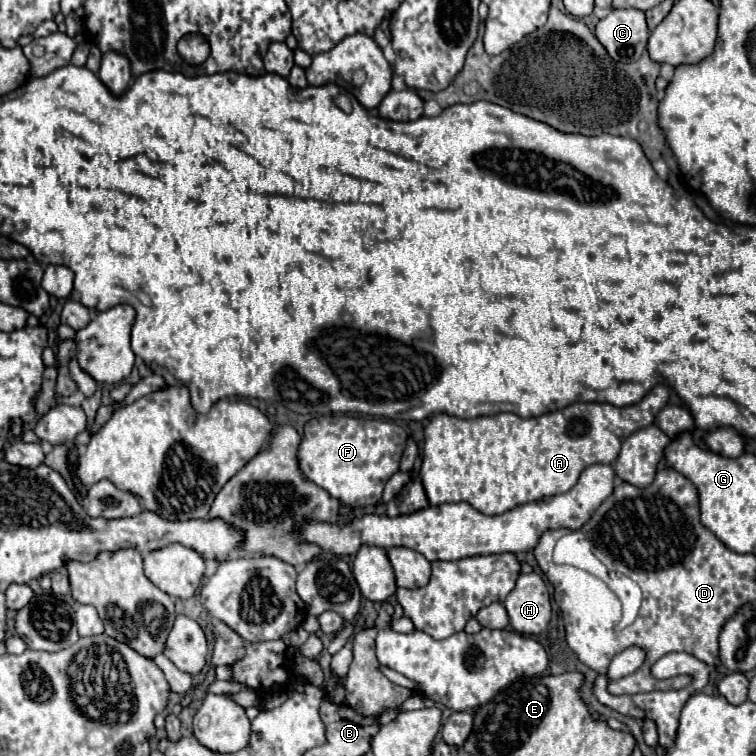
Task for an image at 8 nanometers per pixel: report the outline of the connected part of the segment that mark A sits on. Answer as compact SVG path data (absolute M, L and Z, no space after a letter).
M656 385L646 397L628 407L616 407L610 403L584 403L576 401L564 409L544 413L540 417L522 419L514 413L498 413L490 417L458 419L448 413L432 417L424 430L422 465L418 472L430 505L466 501L484 515L500 515L518 505L540 501L550 495L566 493L572 489L584 467L594 463L612 463L618 457L618 443L628 439L638 429L654 423L656 413L668 403L668 385Z

